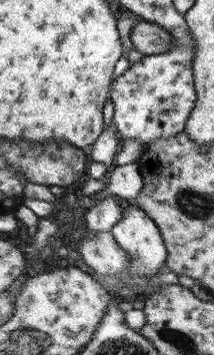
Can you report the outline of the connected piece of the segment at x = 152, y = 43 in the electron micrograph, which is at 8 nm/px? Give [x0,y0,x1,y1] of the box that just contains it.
[129,20,170,55]

